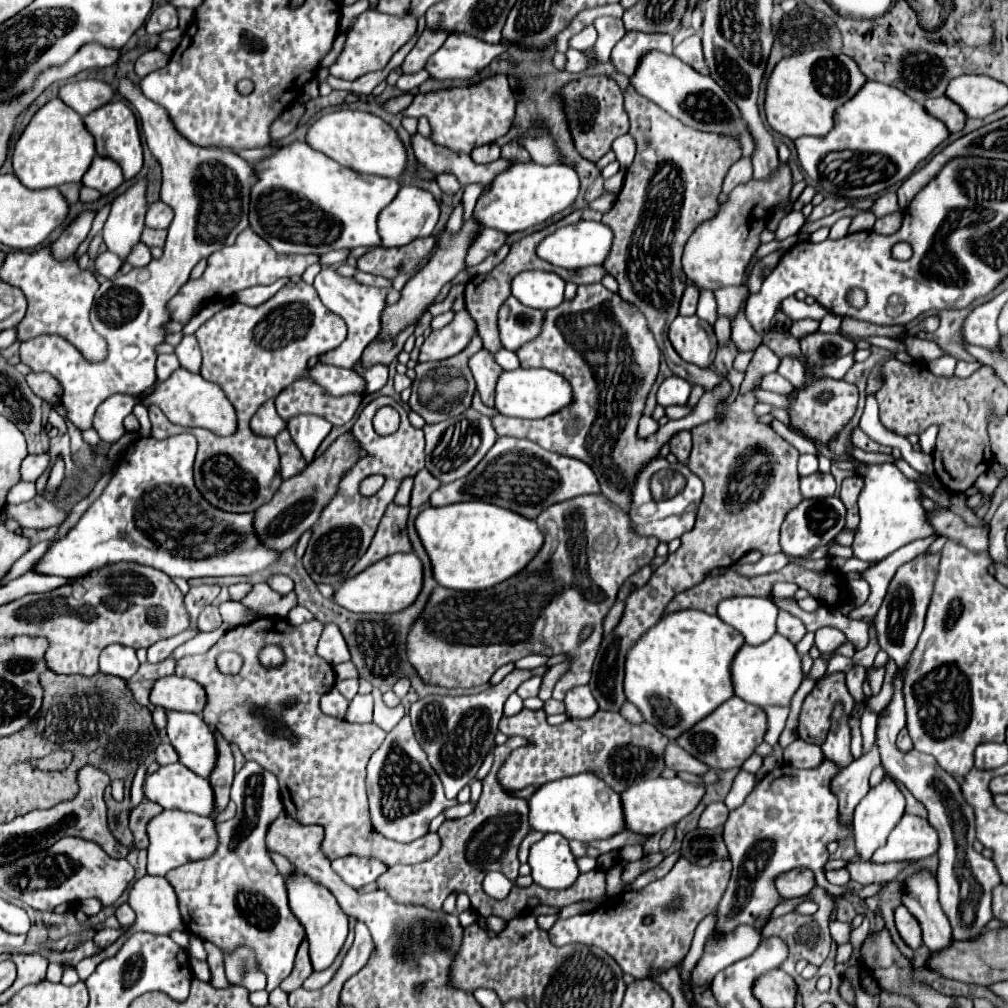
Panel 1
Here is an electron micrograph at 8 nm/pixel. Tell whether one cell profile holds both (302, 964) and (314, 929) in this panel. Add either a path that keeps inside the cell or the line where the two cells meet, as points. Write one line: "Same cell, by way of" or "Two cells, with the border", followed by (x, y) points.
Two cells, with the border (304, 940), (309, 941), (309, 957), (311, 957), (311, 963), (314, 970)

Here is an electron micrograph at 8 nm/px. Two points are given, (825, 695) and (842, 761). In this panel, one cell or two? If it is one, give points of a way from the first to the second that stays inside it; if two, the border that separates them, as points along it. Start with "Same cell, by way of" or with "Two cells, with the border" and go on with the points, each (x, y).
Two cells, with the border (820, 746), (825, 742), (831, 730), (832, 714), (834, 713), (836, 702), (842, 704), (844, 712), (849, 715)

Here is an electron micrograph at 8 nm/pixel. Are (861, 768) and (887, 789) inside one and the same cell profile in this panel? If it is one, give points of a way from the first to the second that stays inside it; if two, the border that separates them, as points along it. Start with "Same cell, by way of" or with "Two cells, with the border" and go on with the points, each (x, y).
Two cells, with the border (853, 829), (852, 818), (855, 809), (857, 808), (857, 805), (859, 805), (859, 803), (863, 800), (863, 797), (867, 795), (870, 788)

